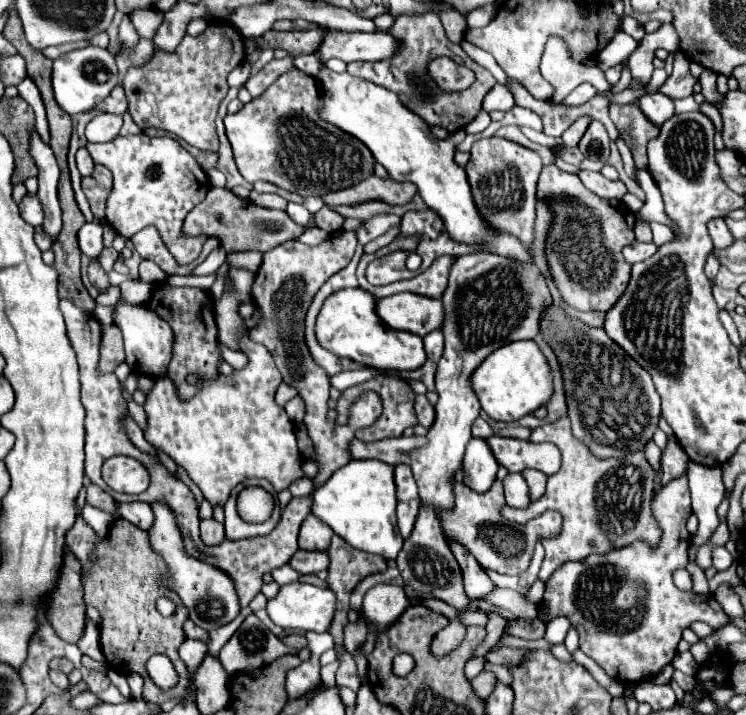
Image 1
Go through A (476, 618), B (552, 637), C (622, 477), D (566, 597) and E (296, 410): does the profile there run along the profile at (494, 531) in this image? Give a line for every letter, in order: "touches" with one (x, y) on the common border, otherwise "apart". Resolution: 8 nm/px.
A: apart
B: apart
C: touches (534, 518)
D: apart
E: apart

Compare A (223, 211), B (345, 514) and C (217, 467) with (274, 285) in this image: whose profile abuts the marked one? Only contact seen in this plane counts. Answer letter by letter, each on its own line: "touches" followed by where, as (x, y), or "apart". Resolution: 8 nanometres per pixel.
A: touches (280, 243)
B: touches (332, 474)
C: touches (270, 355)

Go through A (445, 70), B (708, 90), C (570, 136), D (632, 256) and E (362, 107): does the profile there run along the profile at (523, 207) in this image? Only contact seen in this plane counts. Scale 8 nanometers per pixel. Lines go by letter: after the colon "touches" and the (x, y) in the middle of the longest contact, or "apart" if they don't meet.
A: apart
B: apart
C: apart
D: apart
E: touches (484, 216)

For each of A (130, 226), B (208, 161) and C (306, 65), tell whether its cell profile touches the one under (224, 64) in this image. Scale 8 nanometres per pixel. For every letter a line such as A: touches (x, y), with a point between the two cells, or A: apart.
A: touches (178, 139)
B: touches (207, 150)
C: apart

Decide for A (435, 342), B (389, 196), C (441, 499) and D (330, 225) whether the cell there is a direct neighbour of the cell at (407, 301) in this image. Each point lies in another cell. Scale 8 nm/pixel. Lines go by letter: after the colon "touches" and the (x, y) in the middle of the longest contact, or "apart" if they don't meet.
A: touches (430, 331)
B: apart
C: touches (443, 313)
D: apart

